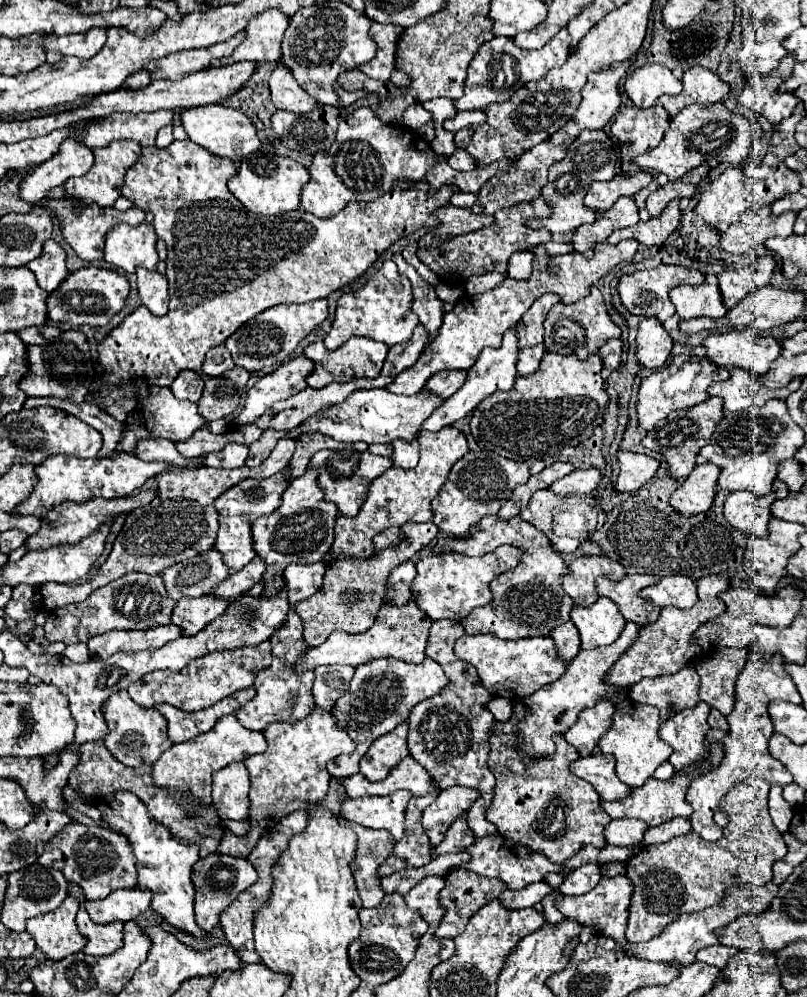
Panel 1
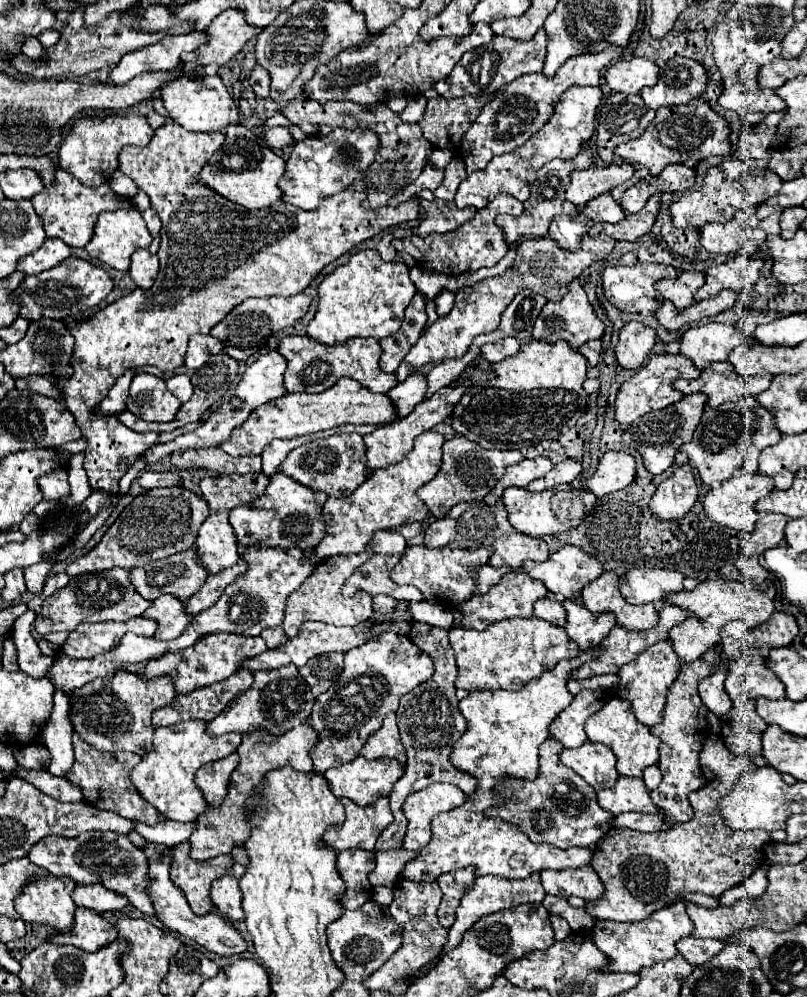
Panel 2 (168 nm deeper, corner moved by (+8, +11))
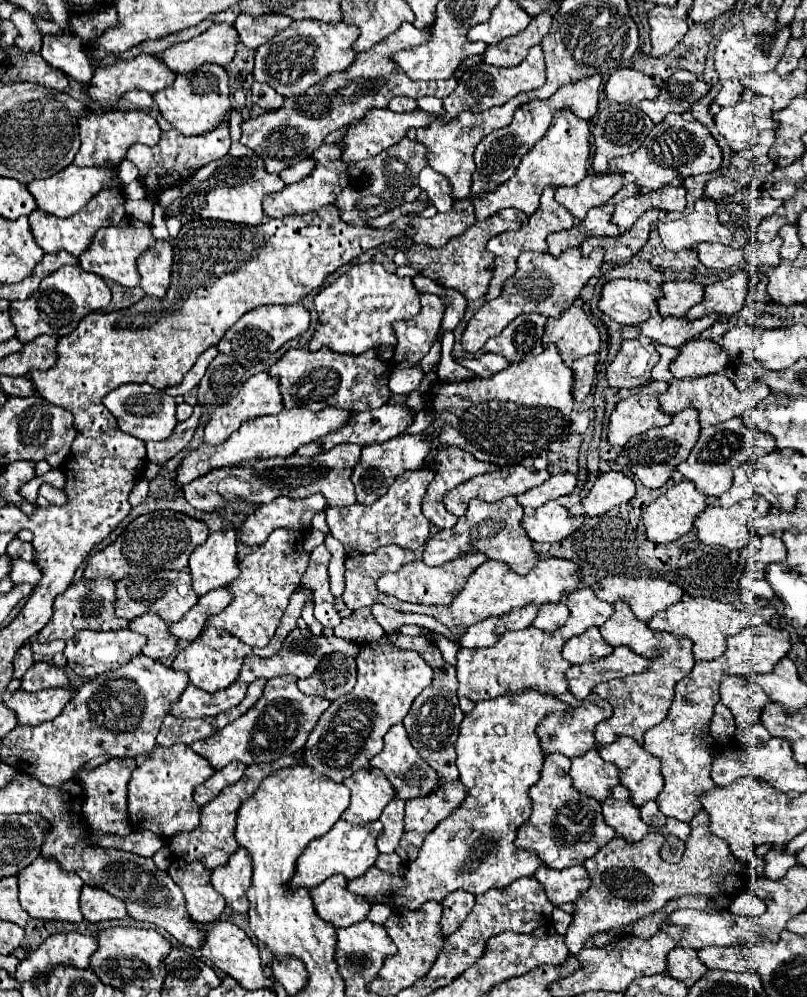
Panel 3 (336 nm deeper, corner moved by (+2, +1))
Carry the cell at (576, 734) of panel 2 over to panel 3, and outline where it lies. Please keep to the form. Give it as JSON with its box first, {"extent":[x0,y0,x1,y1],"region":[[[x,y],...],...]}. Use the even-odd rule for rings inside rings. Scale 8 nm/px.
{"extent":[536,692,612,758],"region":[[[594,692],[588,694],[588,698],[575,708],[570,708],[564,712],[552,712],[546,718],[540,720],[538,728],[536,728],[536,736],[540,738],[540,748],[544,754],[564,754],[568,758],[576,758],[582,756],[584,752],[588,752],[594,746],[594,728],[600,720],[606,720],[608,716],[612,716],[612,706],[602,700],[600,696],[596,696]]]}

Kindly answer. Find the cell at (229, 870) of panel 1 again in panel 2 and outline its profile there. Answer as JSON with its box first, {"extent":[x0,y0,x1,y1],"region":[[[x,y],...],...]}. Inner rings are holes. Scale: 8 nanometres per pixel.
{"extent":[170,842,234,916],"region":[[[182,842],[176,846],[172,856],[170,876],[176,886],[182,888],[188,904],[196,916],[204,916],[212,912],[214,904],[210,900],[210,886],[214,880],[222,878],[234,866],[234,858],[230,854],[220,854],[206,862],[198,862],[190,858],[190,842]]]}

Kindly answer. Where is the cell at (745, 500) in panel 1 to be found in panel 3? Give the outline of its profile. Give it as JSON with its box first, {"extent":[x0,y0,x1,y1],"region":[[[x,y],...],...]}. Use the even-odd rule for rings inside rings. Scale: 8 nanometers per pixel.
{"extent":[694,496,768,550],"region":[[[760,496],[742,500],[730,508],[708,506],[694,520],[696,536],[702,544],[740,550],[748,544],[750,522],[768,514],[768,510],[768,502]]]}

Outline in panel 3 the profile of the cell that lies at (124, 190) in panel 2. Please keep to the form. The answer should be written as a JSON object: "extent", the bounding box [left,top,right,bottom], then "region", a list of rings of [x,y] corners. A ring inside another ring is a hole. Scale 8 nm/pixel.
{"extent":[126,180,146,200],"region":[[[140,180],[130,182],[130,184],[126,186],[126,196],[128,196],[130,200],[140,200],[140,198],[146,198],[146,190],[144,190],[142,182],[140,182]]]}

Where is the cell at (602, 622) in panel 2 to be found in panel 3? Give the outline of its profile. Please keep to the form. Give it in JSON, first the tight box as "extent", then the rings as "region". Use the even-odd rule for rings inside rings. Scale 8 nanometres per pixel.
{"extent":[562,626,614,664],"region":[[[594,626],[594,628],[588,628],[584,634],[570,638],[564,644],[562,656],[564,656],[564,660],[568,660],[572,664],[586,664],[586,662],[596,662],[596,660],[608,656],[612,650],[614,648],[604,644],[600,630]]]}

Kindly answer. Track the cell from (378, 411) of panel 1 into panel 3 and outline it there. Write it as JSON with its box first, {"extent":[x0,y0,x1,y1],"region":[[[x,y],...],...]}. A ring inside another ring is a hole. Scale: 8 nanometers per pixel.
{"extent":[174,408,352,486],"region":[[[290,408],[290,410],[278,412],[276,416],[258,416],[256,420],[246,420],[226,442],[222,442],[222,444],[202,442],[194,450],[190,450],[184,456],[184,460],[180,462],[180,466],[176,468],[174,484],[184,486],[184,484],[208,474],[214,468],[238,464],[248,458],[270,458],[270,456],[294,454],[302,444],[308,444],[320,436],[326,436],[328,432],[336,432],[336,428],[340,428],[340,424],[344,424],[344,420],[348,420],[350,414],[352,412],[344,412],[338,408],[324,408],[318,414],[314,414],[308,408],[300,408],[300,410]]]}

